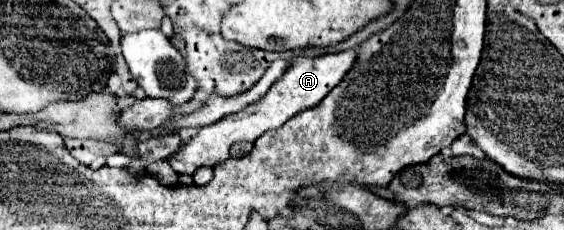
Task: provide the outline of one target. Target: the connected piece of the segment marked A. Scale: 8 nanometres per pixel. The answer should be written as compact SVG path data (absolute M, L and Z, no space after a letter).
M357 47L343 53L331 53L315 59L307 57L293 57L289 61L289 67L285 73L269 87L269 91L263 95L263 99L251 103L239 113L227 115L219 119L213 125L201 127L199 133L173 155L173 169L177 173L195 173L199 167L215 167L221 161L227 161L229 149L237 141L255 141L259 135L263 135L269 129L281 127L285 121L289 121L293 115L315 107L347 73L347 69L353 67L357 55Z

